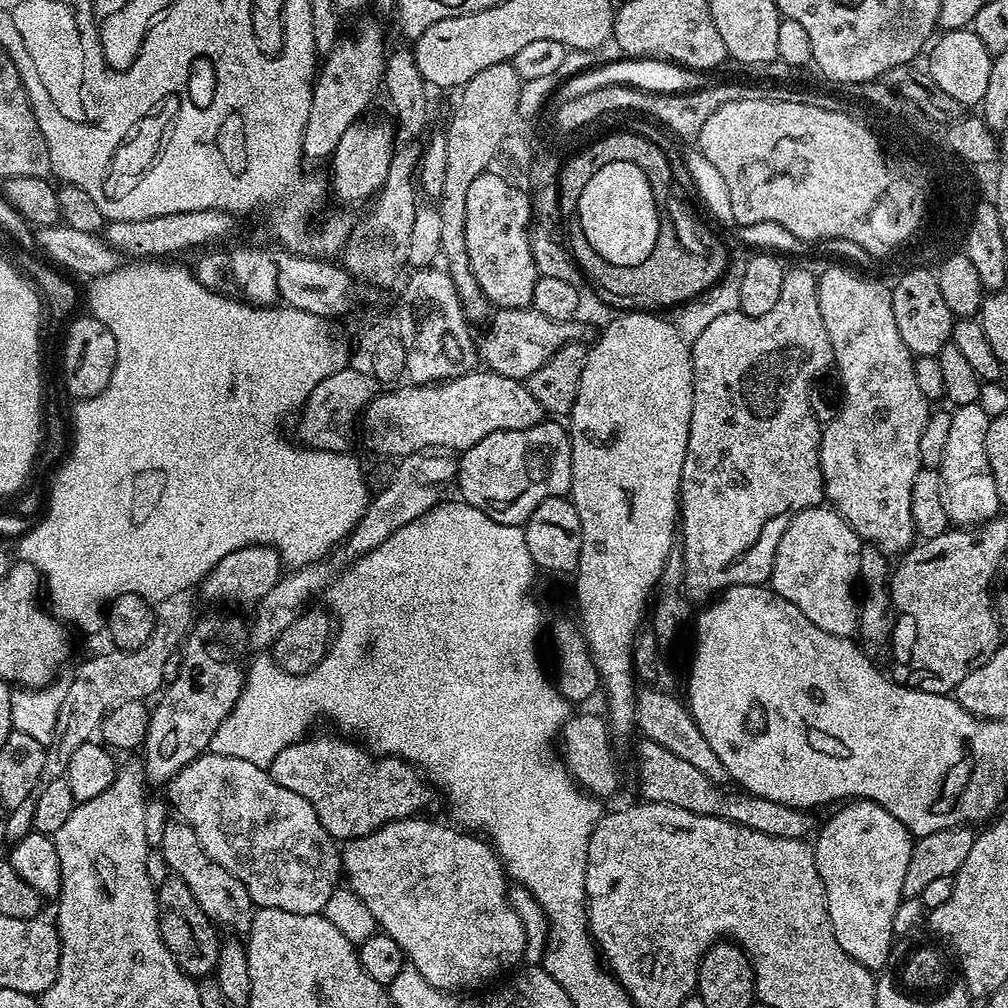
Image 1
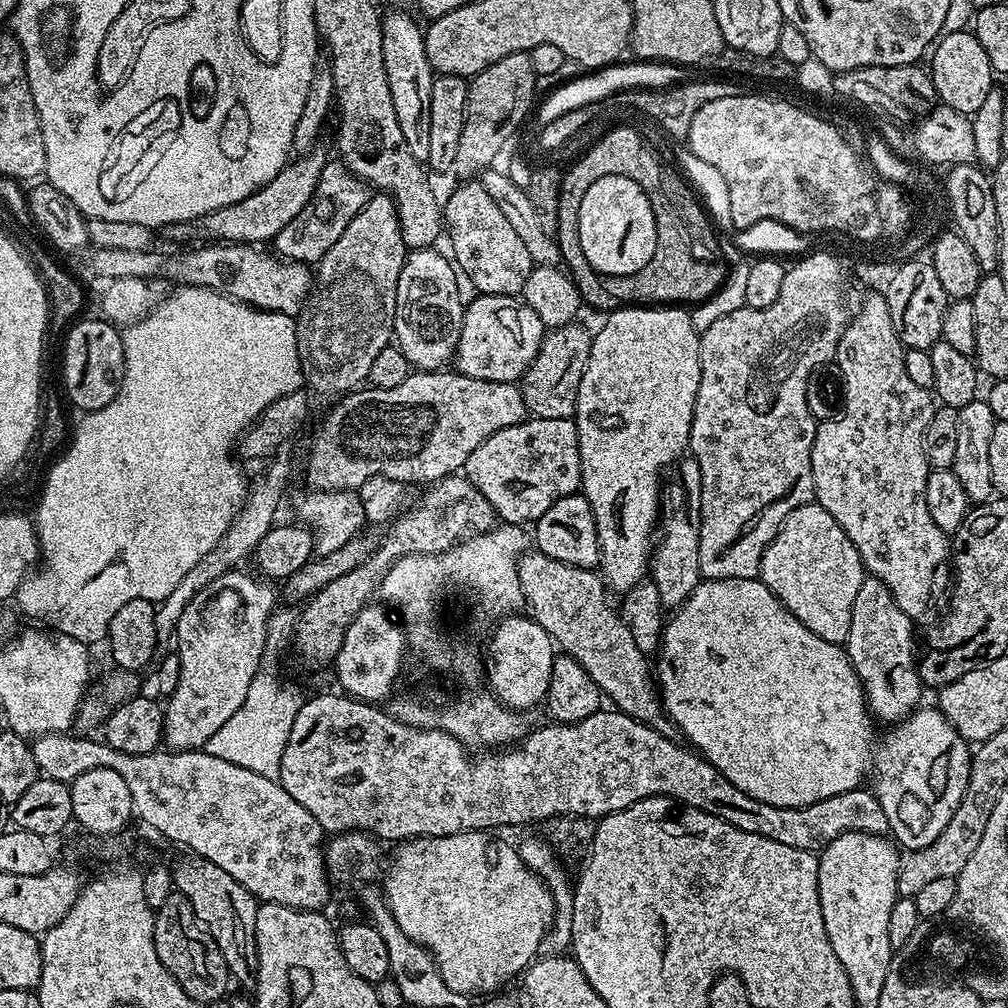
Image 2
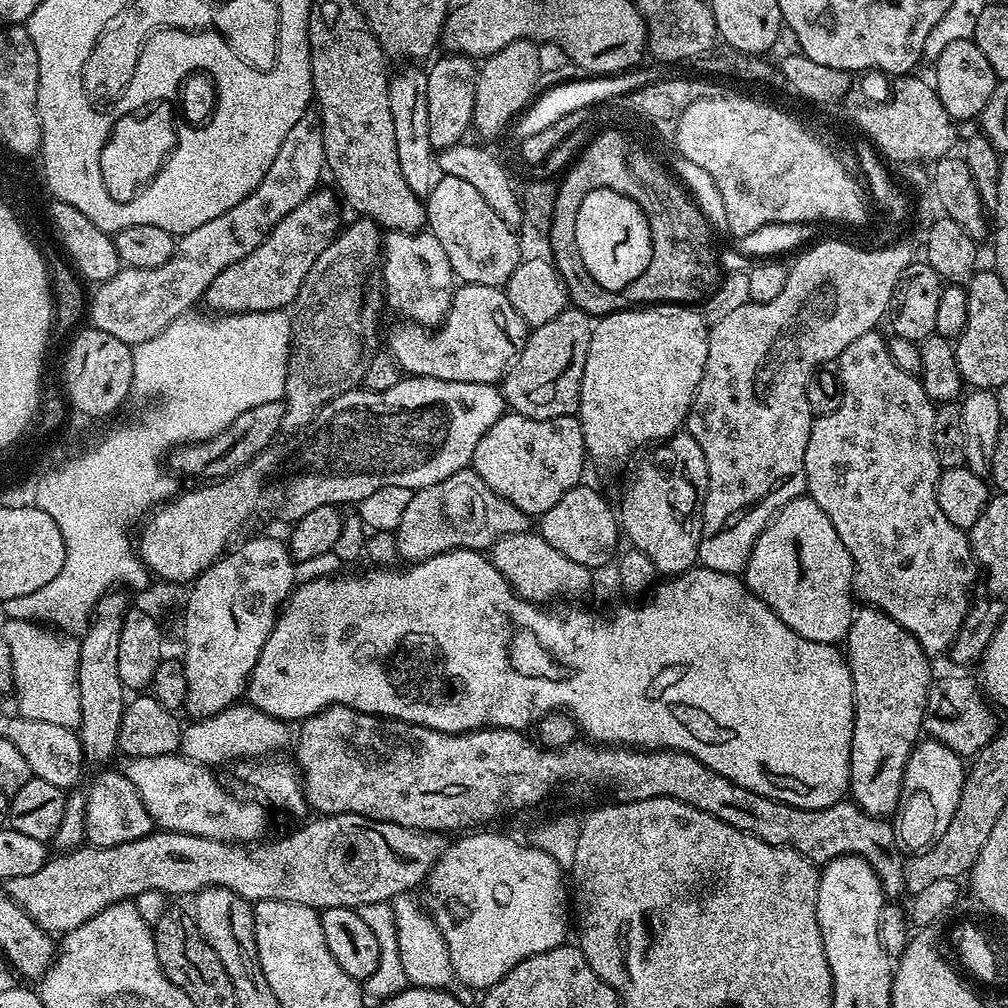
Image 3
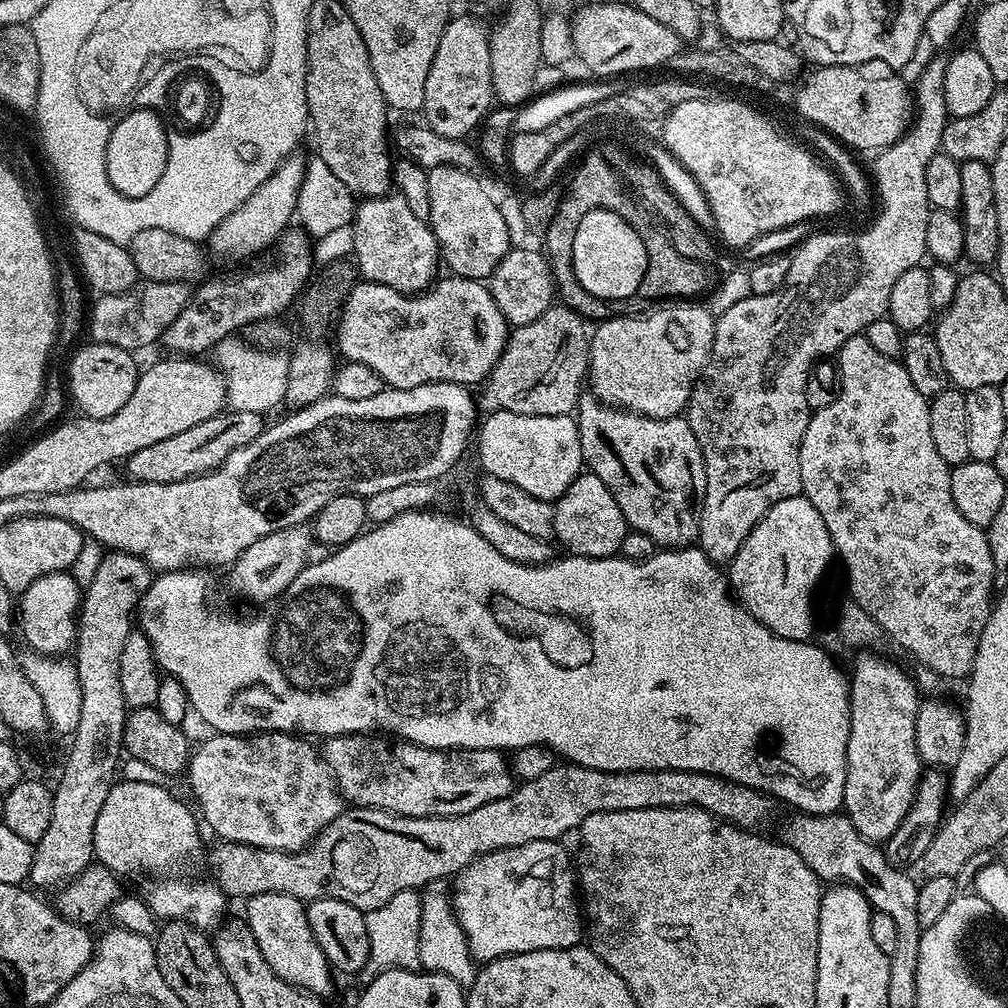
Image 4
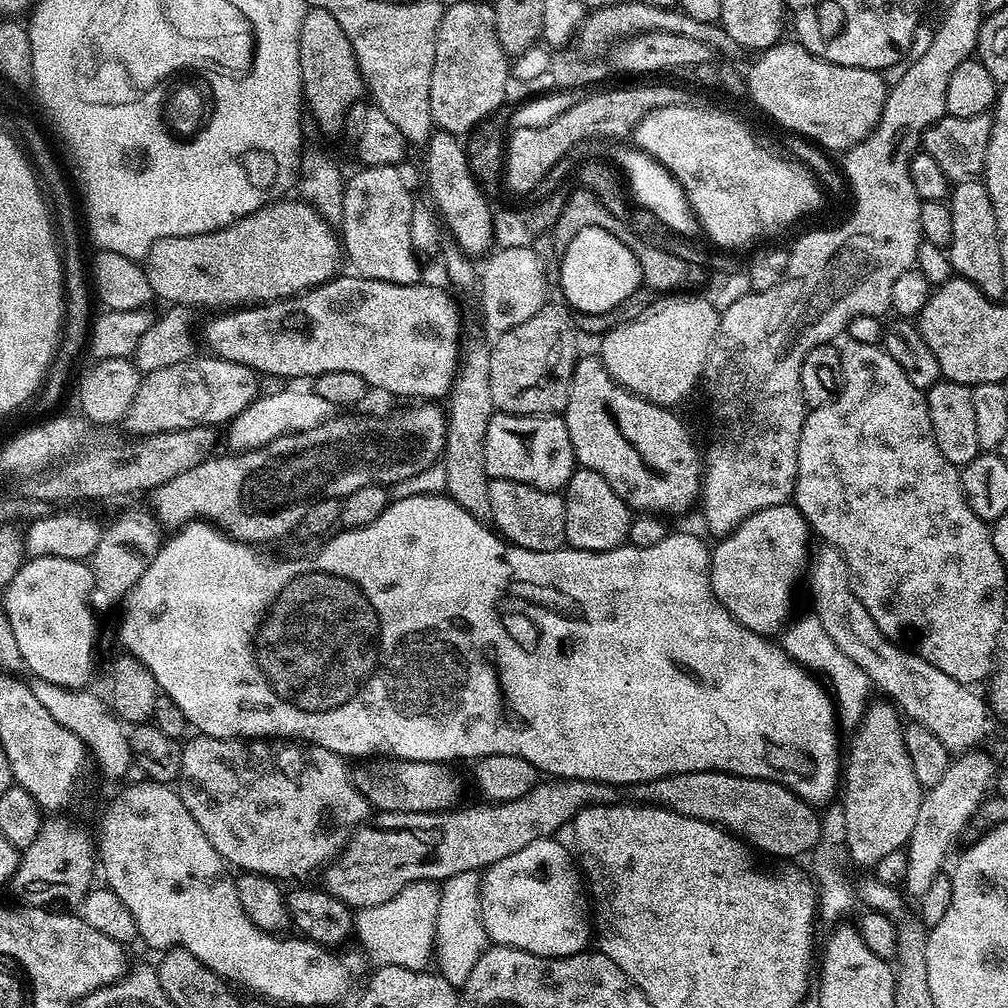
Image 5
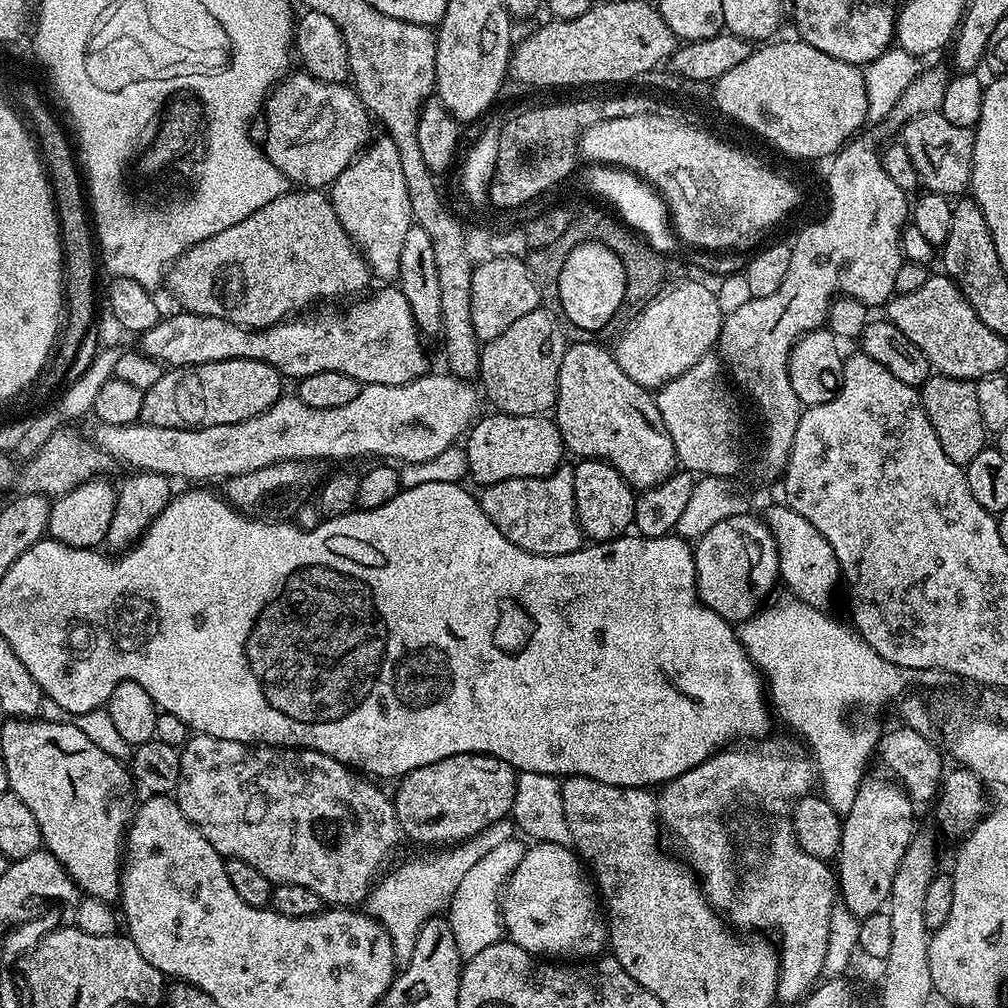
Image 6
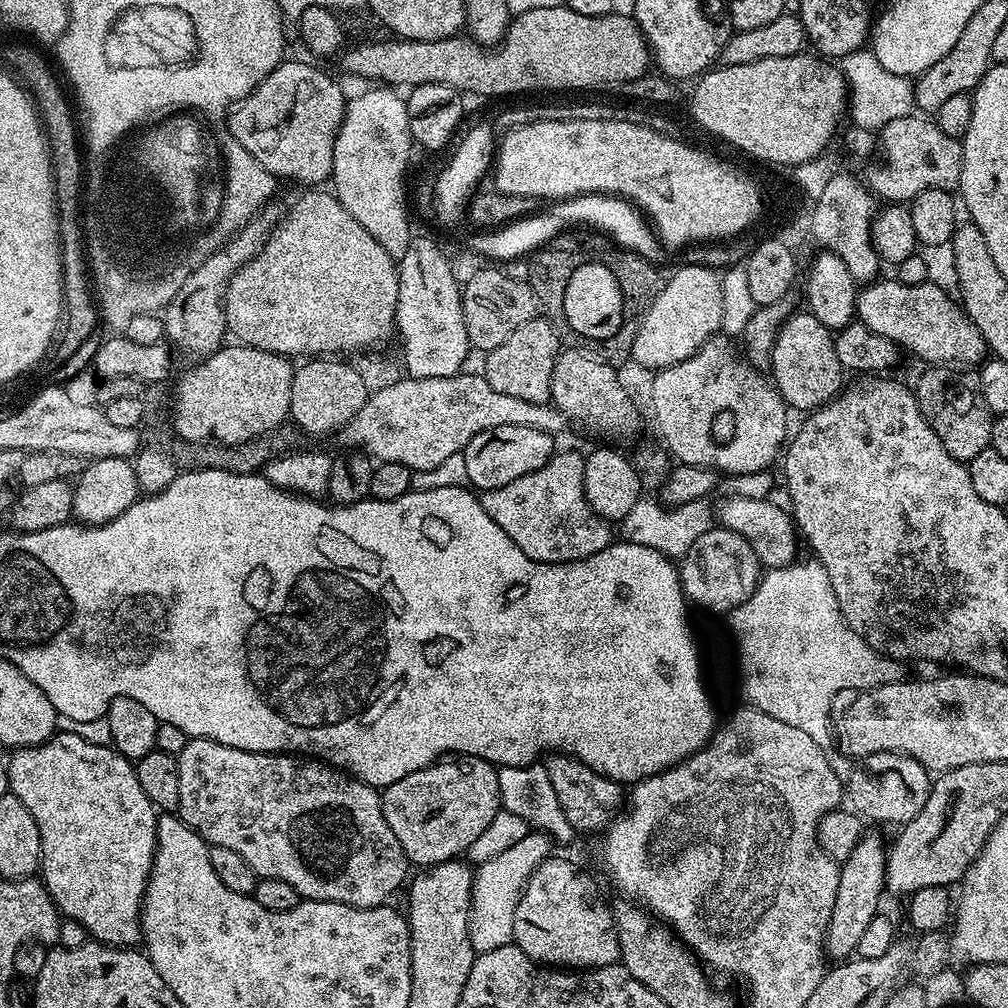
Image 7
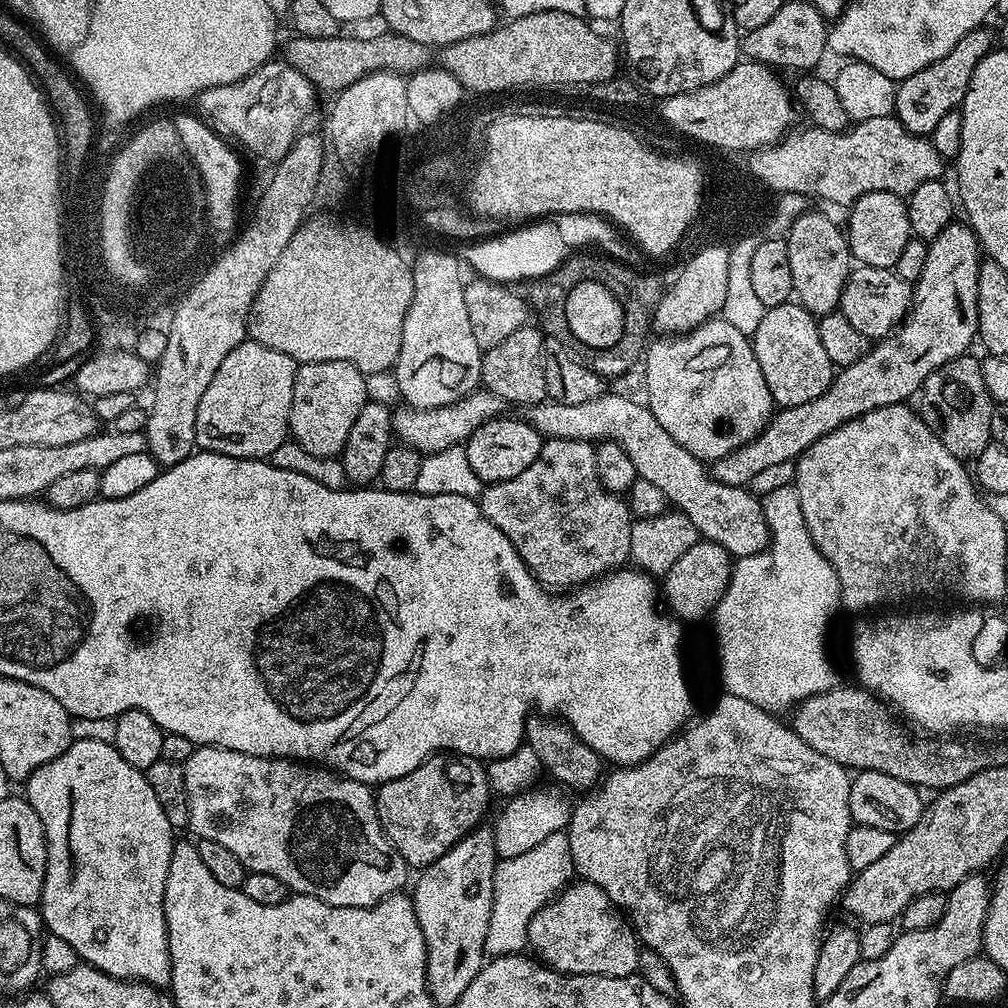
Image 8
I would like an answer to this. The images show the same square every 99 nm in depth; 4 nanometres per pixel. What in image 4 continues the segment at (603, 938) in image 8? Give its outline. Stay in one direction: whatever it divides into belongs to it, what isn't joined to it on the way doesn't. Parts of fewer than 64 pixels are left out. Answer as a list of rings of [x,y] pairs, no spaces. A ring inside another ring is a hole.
[[[554,840],[526,842],[526,846],[488,852],[478,857],[456,873],[450,888],[450,899],[456,911],[456,920],[468,939],[472,959],[476,962],[530,950],[575,948],[582,940],[582,904],[578,899],[574,860],[570,852]]]

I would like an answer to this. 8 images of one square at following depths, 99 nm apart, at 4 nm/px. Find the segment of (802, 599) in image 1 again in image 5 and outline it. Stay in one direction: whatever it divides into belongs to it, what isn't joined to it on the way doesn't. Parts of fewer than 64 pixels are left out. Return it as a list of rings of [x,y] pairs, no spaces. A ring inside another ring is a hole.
[[[789,502],[750,514],[733,532],[715,541],[710,552],[712,589],[738,623],[769,638],[789,623],[792,595],[810,568],[808,536],[806,518]]]

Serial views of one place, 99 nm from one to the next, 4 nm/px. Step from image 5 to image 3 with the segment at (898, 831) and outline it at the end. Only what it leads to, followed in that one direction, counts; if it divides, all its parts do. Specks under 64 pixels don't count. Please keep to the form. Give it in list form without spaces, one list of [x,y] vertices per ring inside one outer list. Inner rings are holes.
[[[860,606],[855,609],[852,625],[846,637],[846,659],[848,661],[848,669],[852,675],[852,697],[854,698],[854,730],[852,731],[852,749],[850,750],[850,774],[848,775],[848,787],[850,789],[851,799],[856,805],[866,813],[867,816],[878,816],[888,818],[899,809],[900,791],[904,785],[904,771],[906,770],[906,762],[910,758],[913,748],[916,747],[922,736],[924,726],[924,711],[926,710],[926,698],[928,691],[934,679],[932,668],[928,665],[930,660],[929,653],[922,650],[922,646],[914,639],[908,631],[902,626],[898,626],[898,622],[894,622],[894,618],[890,618],[886,613],[879,612],[877,608],[871,606]]]

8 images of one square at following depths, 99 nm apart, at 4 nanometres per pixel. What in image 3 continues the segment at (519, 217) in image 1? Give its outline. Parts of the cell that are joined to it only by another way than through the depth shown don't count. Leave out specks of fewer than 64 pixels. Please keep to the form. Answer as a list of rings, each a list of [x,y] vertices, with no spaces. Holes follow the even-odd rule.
[[[441,175],[434,194],[427,196],[424,209],[428,215],[427,231],[442,242],[442,250],[446,250],[446,258],[450,258],[457,281],[495,288],[507,285],[510,274],[514,274],[522,259],[519,235],[513,225],[502,222],[502,218],[490,210],[486,198],[482,198],[470,182]]]

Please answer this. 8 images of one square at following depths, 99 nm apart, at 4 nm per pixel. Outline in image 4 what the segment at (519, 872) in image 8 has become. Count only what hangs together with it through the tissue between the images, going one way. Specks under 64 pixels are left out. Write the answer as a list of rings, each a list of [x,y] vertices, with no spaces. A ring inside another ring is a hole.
[[[435,880],[432,884],[425,884],[420,892],[420,901],[422,902],[422,926],[418,942],[420,968],[425,972],[437,972],[446,978],[454,978],[454,982],[458,982],[458,986],[465,990],[471,988],[476,980],[478,968],[468,948],[466,934],[457,922],[456,911],[452,908],[449,881]]]

